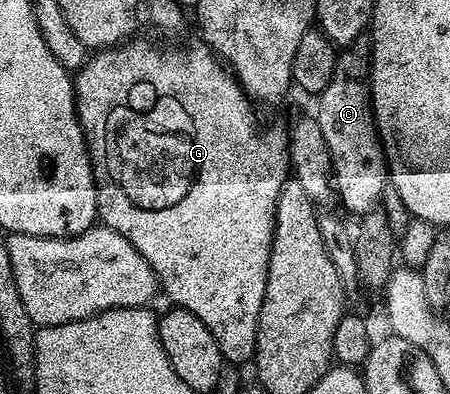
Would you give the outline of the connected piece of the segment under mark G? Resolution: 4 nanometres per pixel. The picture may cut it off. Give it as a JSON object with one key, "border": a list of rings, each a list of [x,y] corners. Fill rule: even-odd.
{"border":[[[130,39],[116,47],[94,52],[86,60],[85,66],[75,73],[73,91],[77,94],[77,118],[81,120],[81,130],[85,132],[85,142],[93,164],[97,184],[97,216],[100,224],[119,231],[119,235],[123,235],[123,239],[127,239],[131,247],[135,247],[135,251],[147,259],[160,288],[173,300],[170,302],[176,308],[191,311],[203,319],[207,331],[215,335],[215,343],[219,343],[222,358],[226,362],[234,361],[237,365],[244,361],[252,362],[257,351],[257,320],[267,291],[273,228],[277,222],[277,200],[291,173],[289,138],[284,128],[265,129],[262,133],[257,130],[254,102],[228,68],[213,56],[208,45],[196,43],[186,49],[156,49],[141,40],[145,39]]]}

